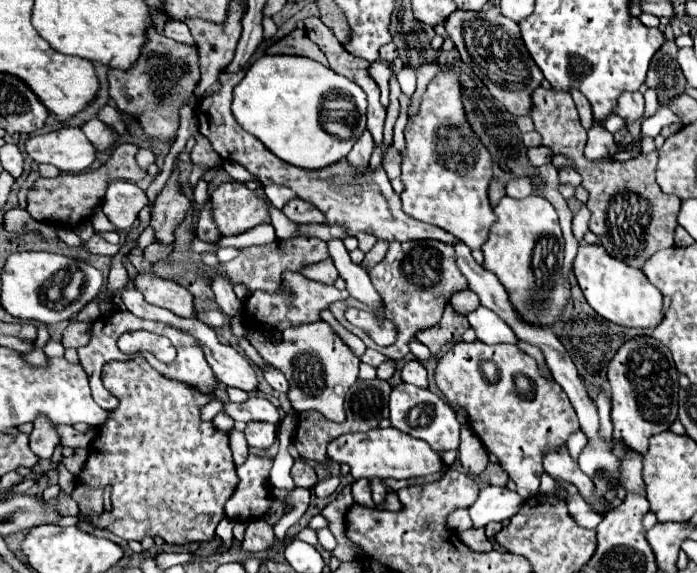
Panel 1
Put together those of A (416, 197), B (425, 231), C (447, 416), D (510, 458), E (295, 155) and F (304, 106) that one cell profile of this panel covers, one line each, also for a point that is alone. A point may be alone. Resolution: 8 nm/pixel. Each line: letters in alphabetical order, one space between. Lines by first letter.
A
B
C
D
E F

